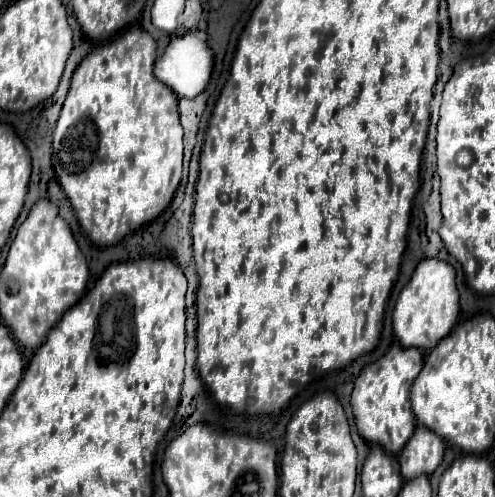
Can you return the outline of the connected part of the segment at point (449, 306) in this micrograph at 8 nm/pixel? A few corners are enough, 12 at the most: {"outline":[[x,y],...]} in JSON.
{"outline":[[424,258],[392,314],[406,348],[430,350],[458,320],[454,268]]}

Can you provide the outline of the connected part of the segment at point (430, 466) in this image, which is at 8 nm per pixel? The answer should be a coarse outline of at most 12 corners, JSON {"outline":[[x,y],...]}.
{"outline":[[416,426],[400,450],[402,478],[432,474],[444,456],[444,440]]}

